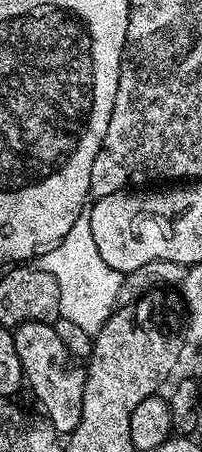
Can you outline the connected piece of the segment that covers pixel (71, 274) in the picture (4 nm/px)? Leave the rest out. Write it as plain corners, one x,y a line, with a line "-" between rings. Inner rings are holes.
83,212
76,224
72,224
70,231
49,247
48,253
39,253
36,265
38,269
51,274
60,288
61,317
72,320
93,336
115,313
124,275
116,268
108,268
108,264
104,264
104,256
100,256
100,251
96,249
96,240
92,240
91,232
90,215
-
81,230
82,234
78,234
-
49,254
54,258
49,258

